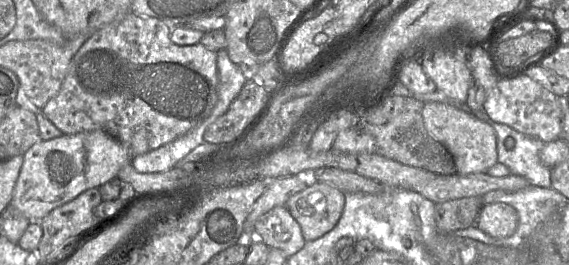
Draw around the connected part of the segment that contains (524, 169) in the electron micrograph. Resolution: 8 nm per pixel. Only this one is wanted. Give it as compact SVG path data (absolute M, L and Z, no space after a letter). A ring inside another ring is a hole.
M484 109L471 110L471 114L493 127L496 133L498 162L506 165L511 175L523 176L531 185L551 187L551 168L544 165L540 159L540 152L545 144L543 141L493 121ZM508 137L515 140L512 149L505 146L504 141Z

